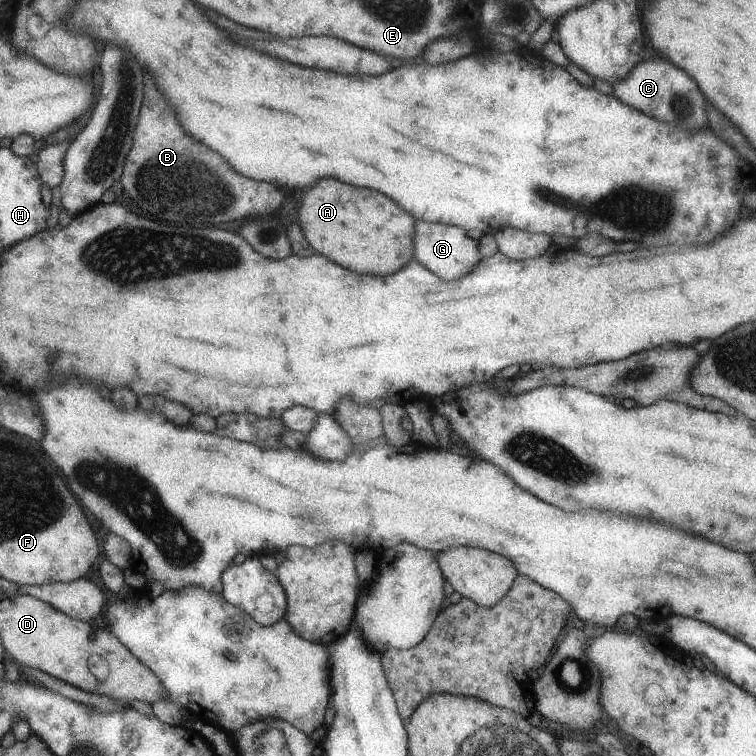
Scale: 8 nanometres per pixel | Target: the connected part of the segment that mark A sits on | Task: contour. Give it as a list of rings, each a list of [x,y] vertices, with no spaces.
[[[321,178],[321,182],[315,182],[301,196],[297,220],[307,244],[347,270],[359,274],[391,274],[411,258],[415,220],[375,190],[347,186],[333,178]]]

